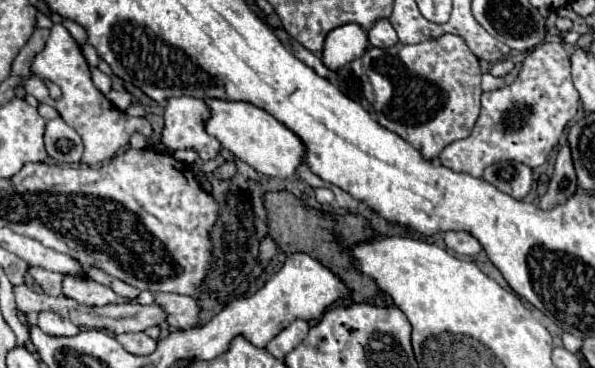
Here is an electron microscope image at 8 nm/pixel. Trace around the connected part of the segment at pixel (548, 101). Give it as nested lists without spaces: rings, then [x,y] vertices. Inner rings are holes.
[[[557,42],[539,44],[525,56],[521,72],[511,84],[483,92],[481,114],[471,136],[451,142],[439,154],[439,160],[443,166],[475,178],[483,176],[485,166],[501,160],[517,160],[529,168],[537,168],[557,146],[565,124],[575,116],[577,108],[579,94],[571,82],[567,52]]]

